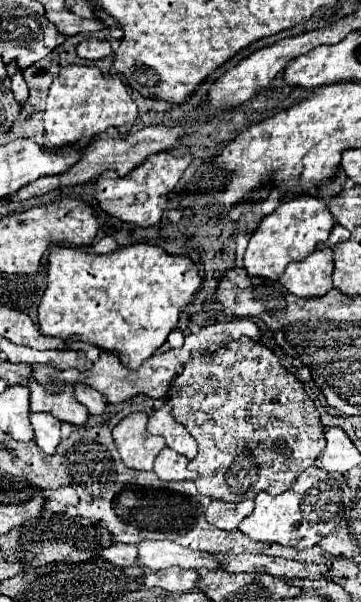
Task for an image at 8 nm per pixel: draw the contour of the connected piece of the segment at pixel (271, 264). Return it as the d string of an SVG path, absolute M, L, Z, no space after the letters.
M310 194L296 196L292 200L280 202L274 214L266 216L258 230L252 234L246 254L244 254L244 268L248 276L266 278L266 280L278 280L288 262L304 260L308 254L316 250L318 242L328 240L334 226L334 218L330 210L326 208L326 200L314 198Z

